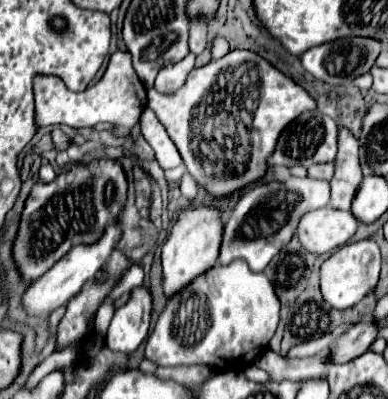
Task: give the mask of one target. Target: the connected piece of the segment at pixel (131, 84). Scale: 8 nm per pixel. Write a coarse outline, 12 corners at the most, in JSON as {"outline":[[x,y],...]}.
{"outline":[[116,50],[87,91],[35,75],[35,125],[131,131],[147,91]]}

